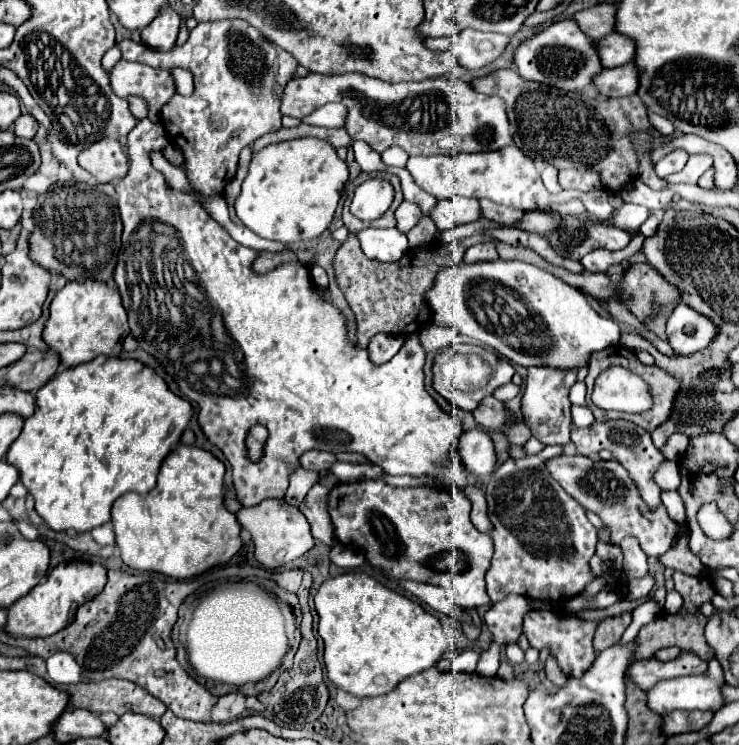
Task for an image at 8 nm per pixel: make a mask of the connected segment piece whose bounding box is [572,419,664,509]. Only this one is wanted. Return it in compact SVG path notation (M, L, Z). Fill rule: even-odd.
M610 419L604 423L592 423L586 429L572 429L572 443L576 445L580 455L594 455L594 453L600 453L602 449L612 451L616 461L622 463L626 471L630 471L630 477L632 481L636 481L636 487L640 489L640 495L644 497L644 503L648 505L648 509L656 509L660 493L658 493L658 485L652 481L652 475L664 461L664 455L654 447L648 431L644 431L632 421Z

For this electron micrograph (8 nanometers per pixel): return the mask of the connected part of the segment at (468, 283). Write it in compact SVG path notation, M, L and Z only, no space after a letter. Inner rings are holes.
M496 259L478 261L474 265L448 265L436 273L436 281L424 297L432 309L434 325L452 327L454 331L486 347L492 347L508 361L522 367L548 365L556 369L578 369L588 363L590 353L596 353L620 341L620 325L614 319L598 315L578 289L552 277L548 271L524 261Z

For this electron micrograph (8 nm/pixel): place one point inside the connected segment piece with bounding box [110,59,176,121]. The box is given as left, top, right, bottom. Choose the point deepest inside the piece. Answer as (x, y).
(156, 86)

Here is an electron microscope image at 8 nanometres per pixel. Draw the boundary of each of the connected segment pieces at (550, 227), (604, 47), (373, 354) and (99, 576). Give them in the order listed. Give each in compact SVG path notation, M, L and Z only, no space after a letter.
M538 211L526 213L522 223L518 225L518 229L526 229L526 231L532 231L532 233L538 233L538 235L544 235L546 231L554 231L558 227L560 225L556 225L556 221L552 217L546 217L544 213L538 213Z
M610 33L608 37L600 39L598 49L604 67L620 67L624 63L630 63L636 53L634 41L620 37L620 33Z
M378 333L370 339L370 345L368 345L368 351L370 351L370 359L380 365L380 363L386 363L388 359L392 359L400 347L404 345L404 337L400 335L388 335L388 333Z
M84 561L60 563L50 571L44 583L36 585L28 595L24 595L8 609L4 633L14 639L20 637L36 639L36 637L54 635L56 631L68 627L74 621L76 609L84 601L96 597L104 589L104 585L106 585L106 569L100 563L84 563Z

